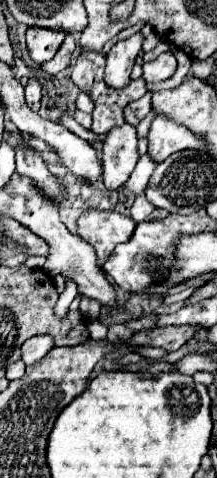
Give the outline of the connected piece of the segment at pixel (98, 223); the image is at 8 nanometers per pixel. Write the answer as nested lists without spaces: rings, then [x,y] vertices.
[[[87,210],[77,220],[79,236],[97,252],[97,266],[103,266],[113,248],[121,242],[127,242],[133,230],[135,222],[119,212]]]

